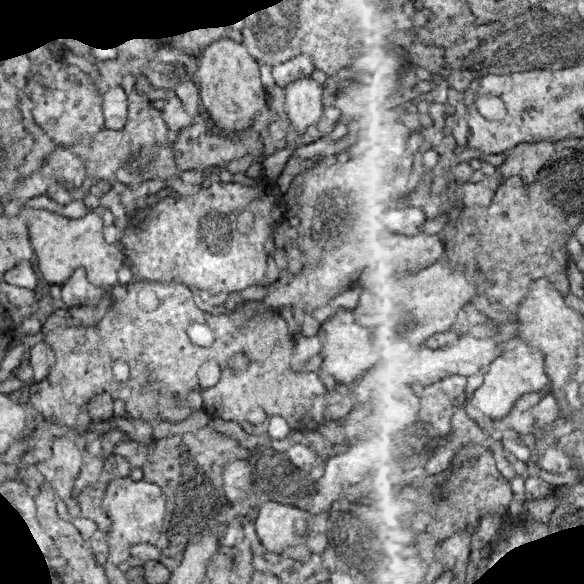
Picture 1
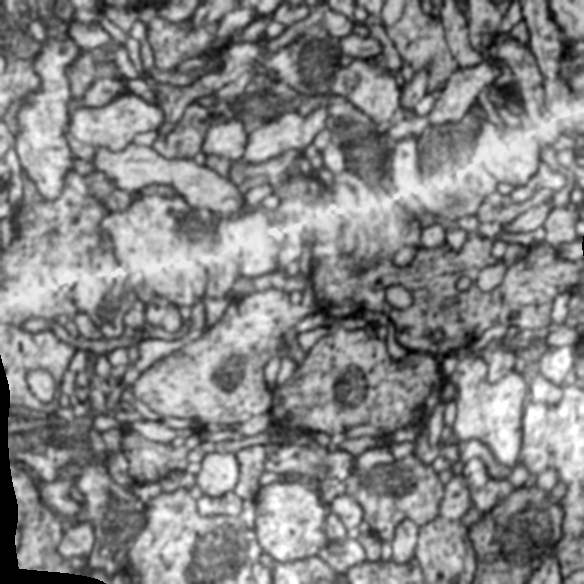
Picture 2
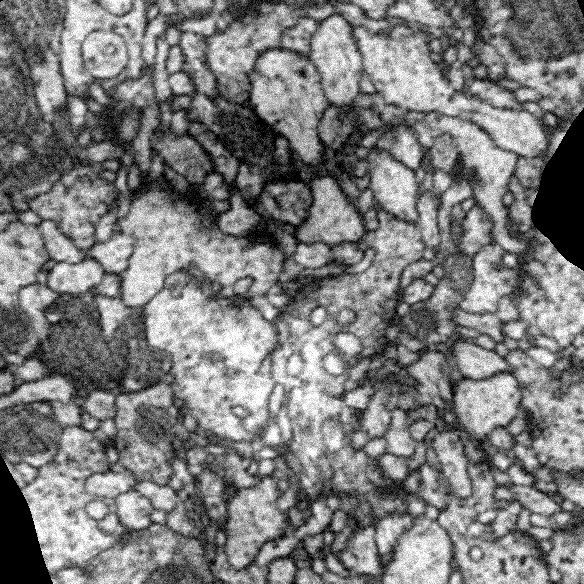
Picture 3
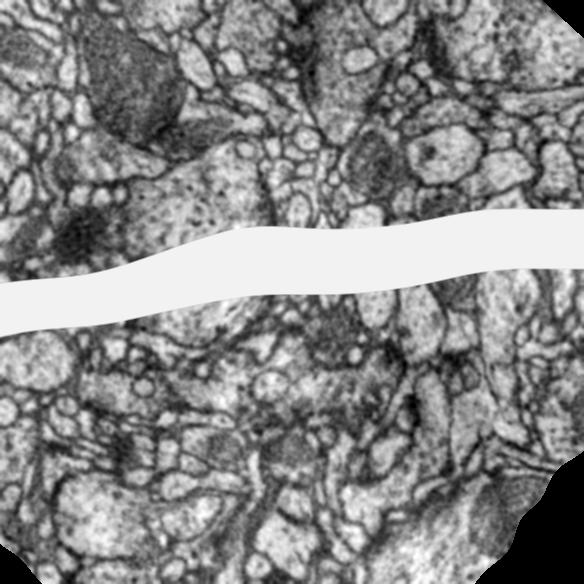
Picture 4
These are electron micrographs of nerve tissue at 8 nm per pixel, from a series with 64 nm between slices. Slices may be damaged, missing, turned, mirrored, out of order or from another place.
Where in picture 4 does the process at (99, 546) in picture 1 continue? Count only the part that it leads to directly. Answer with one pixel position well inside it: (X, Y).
(259, 566)

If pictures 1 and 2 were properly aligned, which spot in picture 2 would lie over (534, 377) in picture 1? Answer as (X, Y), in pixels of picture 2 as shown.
(83, 118)

